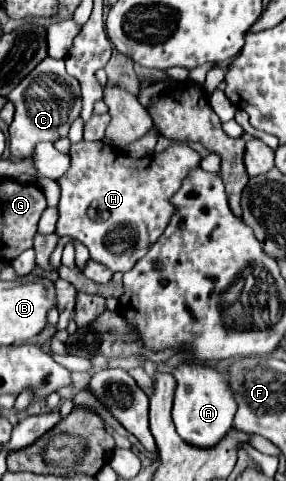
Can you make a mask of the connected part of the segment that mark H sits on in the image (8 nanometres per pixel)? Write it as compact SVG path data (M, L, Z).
M81 141L71 145L71 167L59 177L61 185L61 201L59 201L59 221L55 233L59 237L75 237L79 239L91 253L91 257L105 267L115 271L129 271L137 259L141 259L149 247L159 239L169 223L169 215L173 215L173 205L169 197L181 187L181 179L189 173L189 169L197 167L201 157L189 145L171 145L163 153L153 153L143 159L133 159L119 149L109 149L101 143Z

